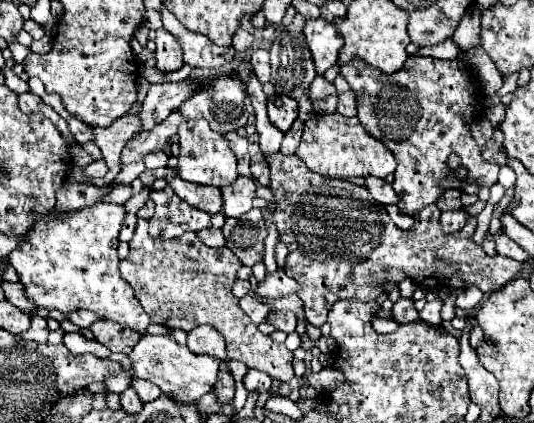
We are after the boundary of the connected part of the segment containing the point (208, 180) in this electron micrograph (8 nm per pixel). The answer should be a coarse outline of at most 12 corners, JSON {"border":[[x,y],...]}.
{"border":[[207,121],[177,131],[177,173],[197,185],[227,187],[237,159]]}

